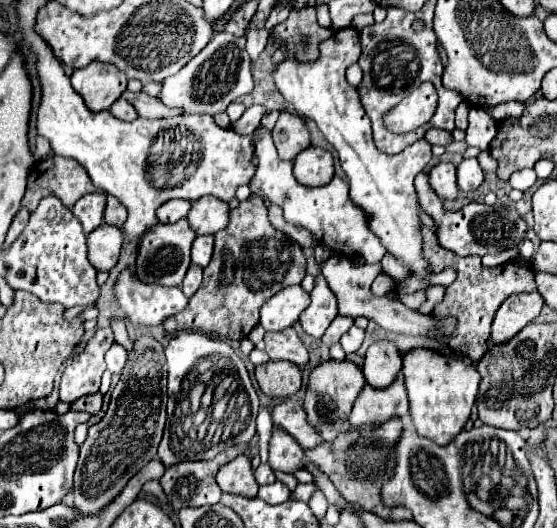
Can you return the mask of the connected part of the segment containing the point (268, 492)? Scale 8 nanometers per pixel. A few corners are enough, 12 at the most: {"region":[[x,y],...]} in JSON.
{"region":[[282,481],[262,485],[258,497],[270,505],[288,501],[290,489]]}

